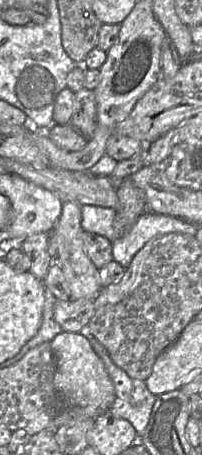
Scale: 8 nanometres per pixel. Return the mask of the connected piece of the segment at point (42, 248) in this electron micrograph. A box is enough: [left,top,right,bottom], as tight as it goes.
[21,233,52,282]

